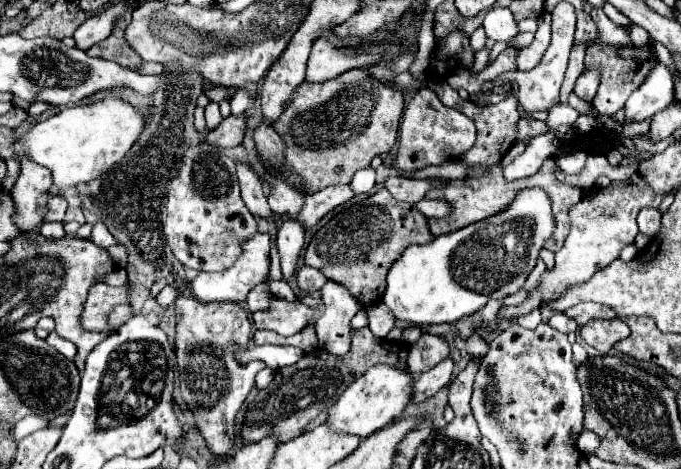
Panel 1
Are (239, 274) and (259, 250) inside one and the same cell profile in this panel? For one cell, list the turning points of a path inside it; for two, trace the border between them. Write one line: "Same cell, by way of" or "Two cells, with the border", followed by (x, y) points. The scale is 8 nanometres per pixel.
Same cell, by way of (252, 265)

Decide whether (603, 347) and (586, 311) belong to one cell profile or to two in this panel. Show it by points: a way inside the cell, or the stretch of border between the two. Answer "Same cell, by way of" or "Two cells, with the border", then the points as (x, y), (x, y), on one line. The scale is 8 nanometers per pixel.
Two cells, with the border (582, 327), (585, 326), (585, 324), (592, 323), (592, 321), (595, 320), (611, 321), (614, 319), (620, 319)

